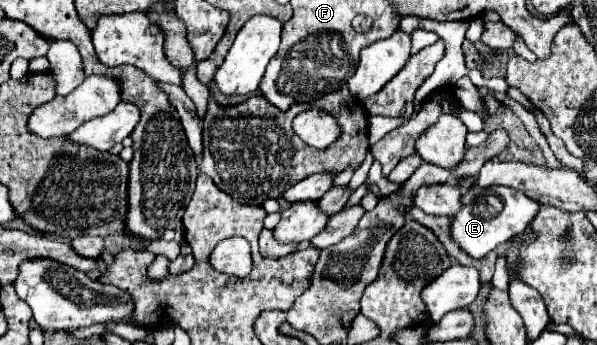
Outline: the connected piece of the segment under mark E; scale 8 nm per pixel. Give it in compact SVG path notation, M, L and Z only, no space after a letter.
M470 187L462 193L460 201L460 211L450 217L450 235L472 259L482 259L498 245L524 233L540 211L540 205L534 199L510 187L496 187L494 191L488 191L488 187Z

